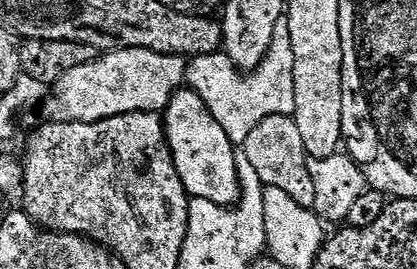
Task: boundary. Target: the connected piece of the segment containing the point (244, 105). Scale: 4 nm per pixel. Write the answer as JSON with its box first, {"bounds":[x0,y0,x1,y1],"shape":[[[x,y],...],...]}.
{"bounds":[185,23,295,146],"shape":[[[288,23],[275,26],[271,46],[259,67],[248,74],[237,74],[231,58],[224,51],[192,57],[185,66],[185,84],[199,94],[211,112],[211,118],[219,122],[223,134],[234,146],[243,146],[247,134],[268,116],[293,116],[295,112],[295,50],[291,50],[291,34]]]}

